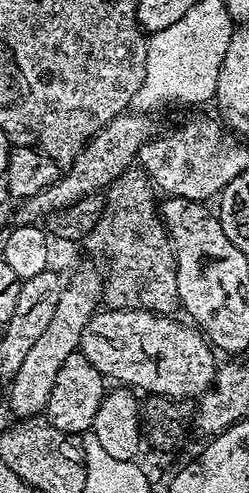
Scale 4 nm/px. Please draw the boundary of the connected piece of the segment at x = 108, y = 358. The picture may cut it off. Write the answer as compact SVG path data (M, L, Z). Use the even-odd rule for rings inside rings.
M105 308L86 323L78 352L105 378L113 377L116 383L133 390L145 389L145 394L157 397L199 398L216 380L217 354L199 329L176 319L145 309Z

